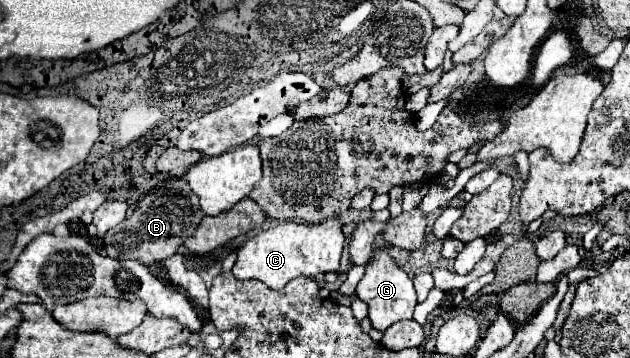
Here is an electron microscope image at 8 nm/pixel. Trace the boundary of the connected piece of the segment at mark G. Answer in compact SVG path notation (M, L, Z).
M380 248L374 250L372 262L366 266L366 274L358 282L356 296L368 304L368 318L372 322L372 328L380 330L380 332L386 332L386 328L390 328L394 322L410 320L414 306L418 302L416 290L414 290L408 274L400 266L396 266L396 262L390 258L388 252L380 250Z

